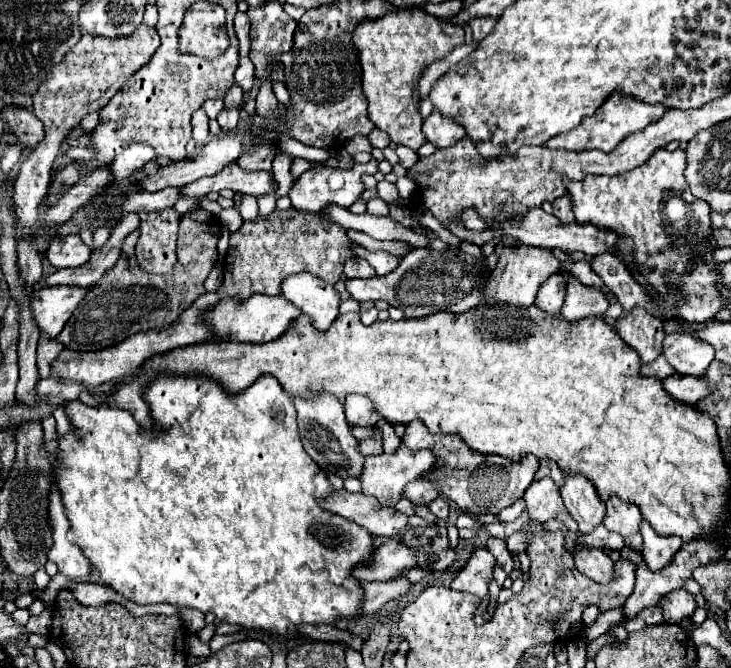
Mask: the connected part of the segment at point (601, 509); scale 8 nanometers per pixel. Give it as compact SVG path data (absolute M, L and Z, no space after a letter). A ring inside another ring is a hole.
M568 476L560 492L566 504L566 510L578 522L578 530L582 534L592 532L598 524L602 524L606 506L598 498L592 482L588 482L582 476L572 476L572 478Z

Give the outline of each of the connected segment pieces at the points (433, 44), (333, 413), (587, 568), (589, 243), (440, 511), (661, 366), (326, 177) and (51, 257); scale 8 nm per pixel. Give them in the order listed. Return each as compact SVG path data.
M422 8L394 10L376 20L362 20L362 24L354 28L352 46L360 56L362 90L368 98L368 118L376 128L384 130L394 144L418 150L426 142L414 82L420 78L424 66L448 56L460 44L464 44L462 26L432 16Z
M322 394L316 400L304 400L304 398L294 398L294 406L298 412L298 428L300 428L300 438L304 444L304 450L310 454L310 458L326 472L336 472L342 478L360 478L360 472L364 468L364 454L358 448L358 440L354 438L342 404L330 396Z
M578 546L576 556L574 556L574 564L584 576L594 580L596 584L606 584L614 576L614 562L600 548Z
M534 208L532 212L526 214L524 222L504 222L504 232L508 236L512 236L518 242L524 242L532 248L544 248L544 250L554 250L560 248L562 252L584 252L586 256L598 256L602 252L612 252L612 248L616 248L616 234L610 232L602 232L602 228L596 228L594 224L562 224L556 216L546 214L542 208Z
M436 498L428 508L430 508L430 512L432 512L438 520L446 520L446 518L448 518L448 514L450 514L448 502L446 502L444 498Z
M664 356L656 358L652 364L642 364L640 372L642 372L644 376L652 376L652 378L658 378L658 380L664 380L666 376L676 374L676 370L668 364L668 360L664 360Z
M374 158L365 164L355 164L352 170L340 170L340 168L310 168L304 174L300 174L294 180L294 186L288 192L288 198L292 202L292 208L296 208L298 212L320 212L326 204L338 204L348 208L350 204L354 204L360 194L364 192L364 185L361 177L364 174L374 175L378 172L378 165Z
M78 234L56 236L46 250L46 258L54 268L76 268L88 262L92 250L80 240Z

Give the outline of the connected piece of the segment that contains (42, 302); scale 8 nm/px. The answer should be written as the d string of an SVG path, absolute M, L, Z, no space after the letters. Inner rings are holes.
M54 286L34 290L30 296L30 310L40 328L40 332L56 338L64 324L68 322L74 308L84 298L86 288L70 288L70 286Z

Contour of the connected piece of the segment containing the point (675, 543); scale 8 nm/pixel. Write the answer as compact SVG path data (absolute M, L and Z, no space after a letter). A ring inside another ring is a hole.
M646 520L642 522L640 532L642 532L642 538L644 538L642 558L648 566L648 570L660 572L662 568L666 568L670 564L672 556L680 550L682 540L678 536L658 536Z

